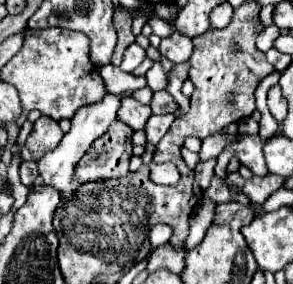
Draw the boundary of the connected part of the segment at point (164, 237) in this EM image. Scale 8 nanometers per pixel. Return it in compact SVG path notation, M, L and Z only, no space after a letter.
M158 224L152 229L150 229L150 233L148 237L150 237L151 243L151 252L158 246L167 243L172 235L172 231L168 229L168 225Z

